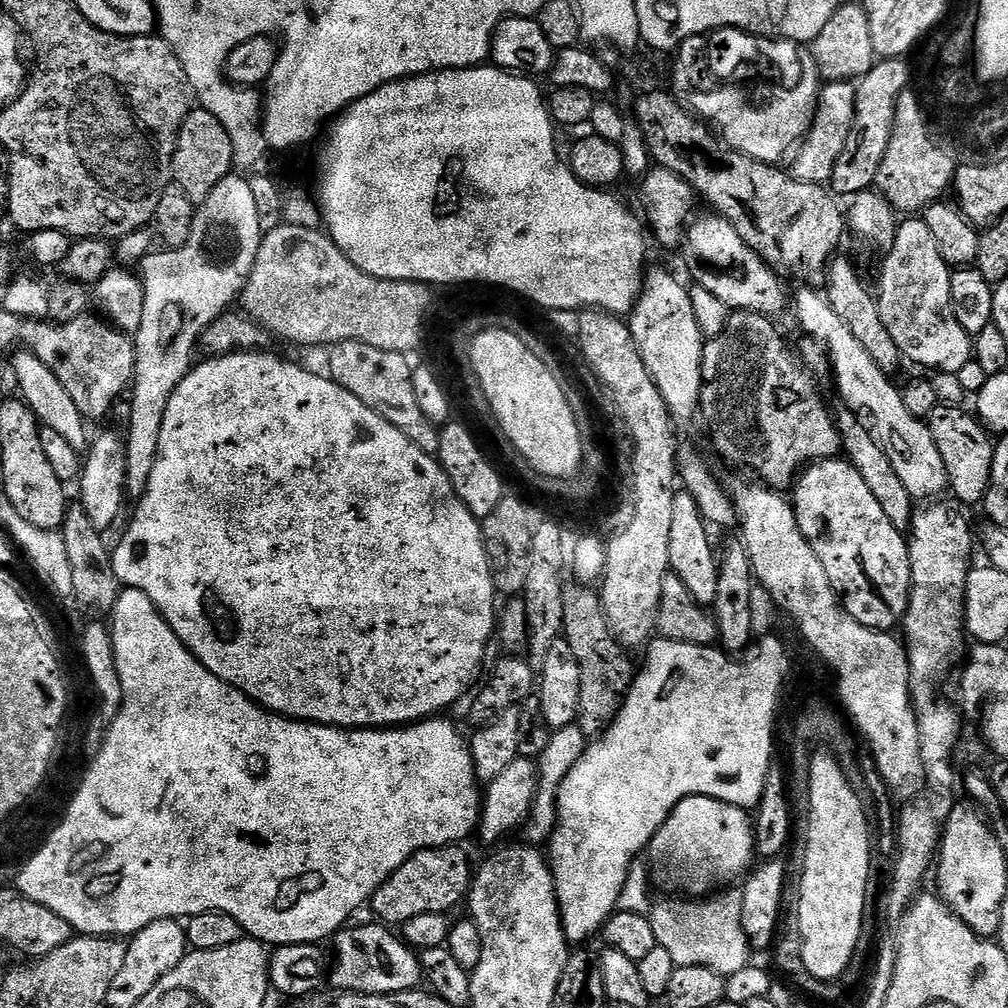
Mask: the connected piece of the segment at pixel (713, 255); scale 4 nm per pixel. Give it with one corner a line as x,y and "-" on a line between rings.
719,214
710,215
697,215
684,233
684,264
696,279
693,281
726,302
730,310
747,310
761,312
763,316
779,317
779,312
784,308
784,288
776,277
779,275
739,237
729,220

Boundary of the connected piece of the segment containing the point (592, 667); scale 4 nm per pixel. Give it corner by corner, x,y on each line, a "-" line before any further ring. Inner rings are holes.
569,587
564,594
563,635
566,637
568,645
574,650
580,667
580,693
578,694
578,710
580,711
578,723
580,730
585,737
596,738
603,733
612,717
619,712
624,697
627,696
628,690
632,686
634,671
632,672
632,664
628,661
629,653
625,651
616,635
612,633
612,627
608,625
608,619
604,613
604,601
591,587
575,587

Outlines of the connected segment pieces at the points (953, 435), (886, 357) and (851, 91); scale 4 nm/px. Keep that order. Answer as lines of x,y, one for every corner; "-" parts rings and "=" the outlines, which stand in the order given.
937,406
927,421
927,426
934,434
934,446
938,446
942,462
946,462
950,492
957,496
955,499
961,505
979,505
990,486
994,440
971,411
963,410
960,406
=
842,254
837,255
827,268
826,295
830,306
834,306
834,311
846,322
853,332
854,338
866,346
870,358
878,362
878,366
883,372
892,374
899,364
902,364
902,357
898,346
894,346
894,338
890,338
890,330
886,330
882,322
882,314
877,297
870,289
864,285
864,280
860,277
860,272
=
841,82
839,84
825,83
823,87
824,89
822,89
820,92
820,100
818,96
818,103
815,105
814,108
814,119
812,122
812,127
809,128
807,136
804,137
802,143
799,145
798,151
795,153
795,156
797,155
796,161
793,162
792,168
790,167
790,175
794,179
797,179
798,182
814,183
824,186
827,185
832,179
832,175
834,174
834,164
838,162
838,154
842,154
842,150
846,146
846,138
850,134
850,130
852,129
852,123
854,122
854,118
856,117
856,84
852,82

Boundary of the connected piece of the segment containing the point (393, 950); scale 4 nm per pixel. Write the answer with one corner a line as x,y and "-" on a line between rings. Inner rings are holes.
379,922
364,924
361,928
345,927
336,933
336,960
330,964
330,984
341,992
365,992
386,994
398,990
410,990
422,980
420,957
404,943
395,931

